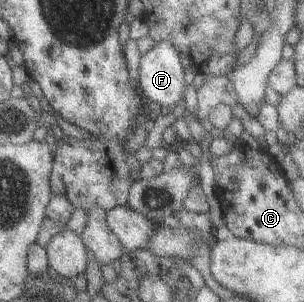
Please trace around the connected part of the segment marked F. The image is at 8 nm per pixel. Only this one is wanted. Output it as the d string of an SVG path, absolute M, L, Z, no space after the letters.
M166 41L154 43L149 51L139 56L135 82L146 102L172 107L183 99L186 83L180 56Z

